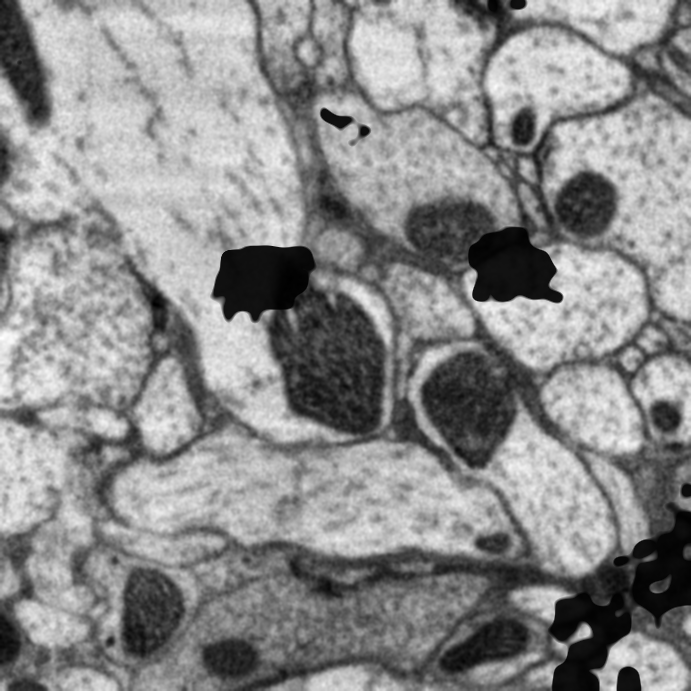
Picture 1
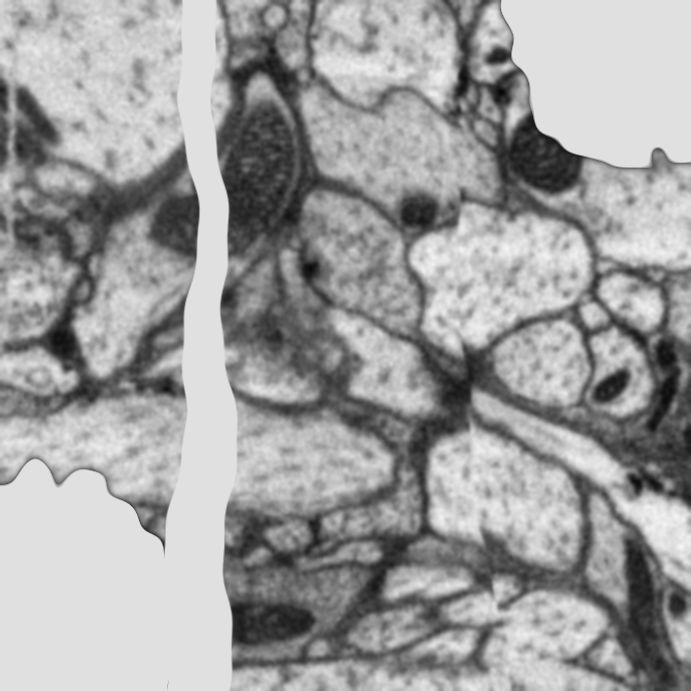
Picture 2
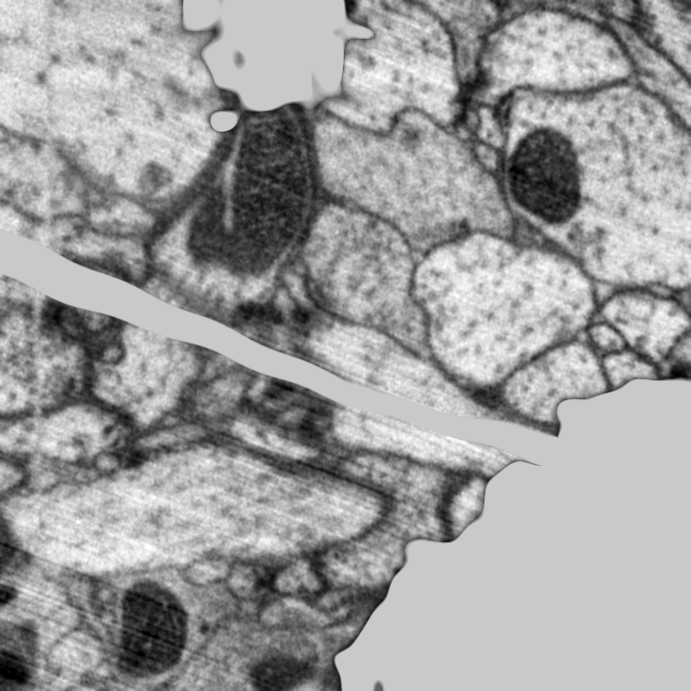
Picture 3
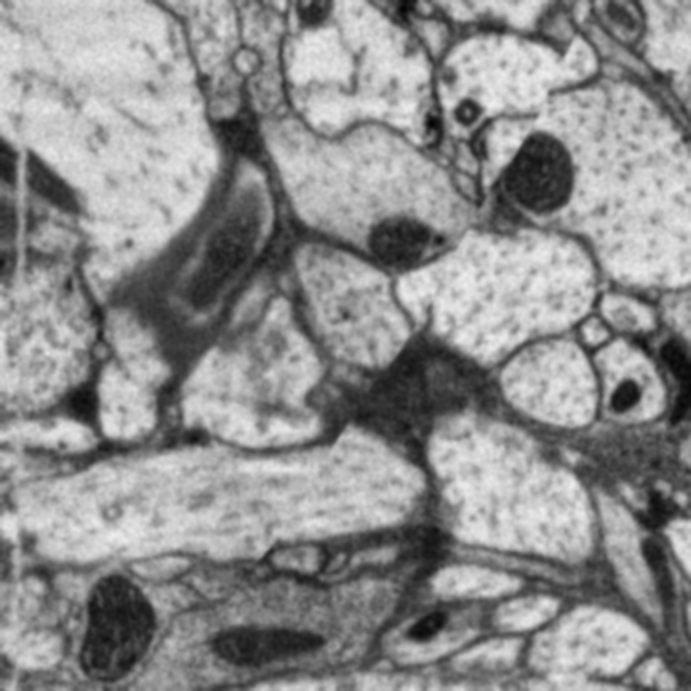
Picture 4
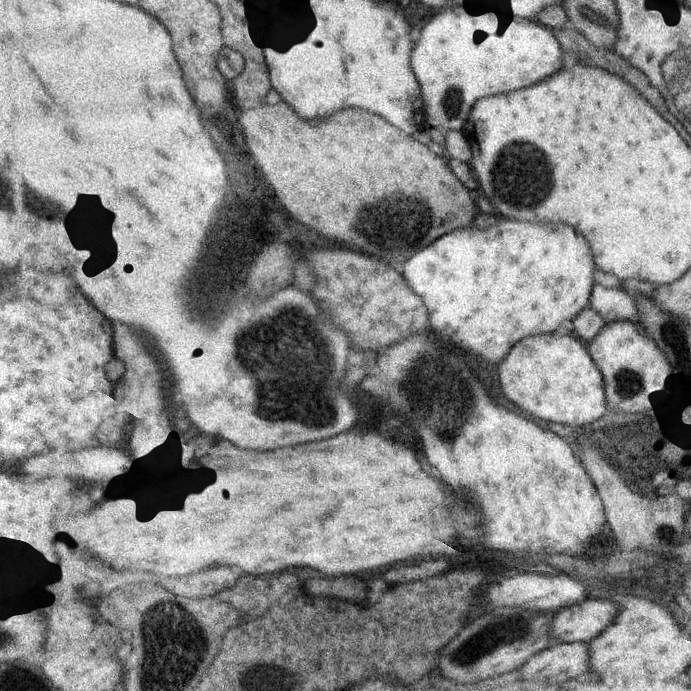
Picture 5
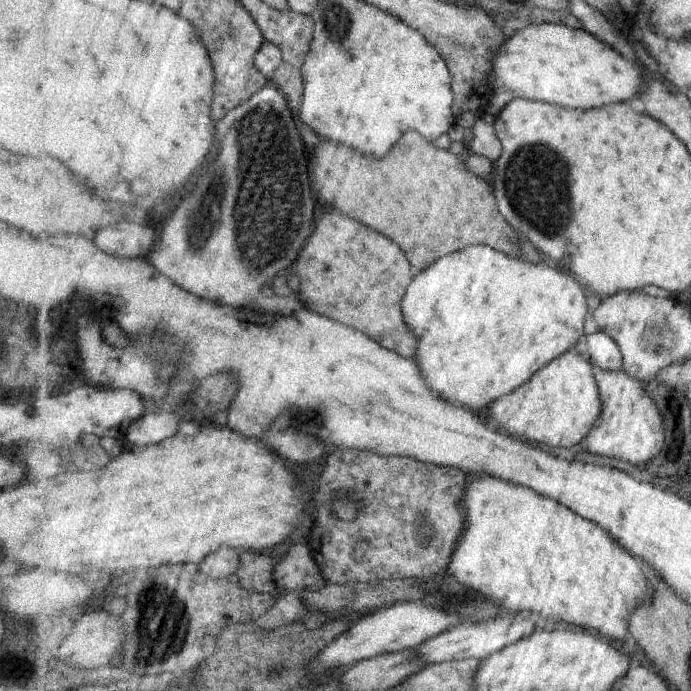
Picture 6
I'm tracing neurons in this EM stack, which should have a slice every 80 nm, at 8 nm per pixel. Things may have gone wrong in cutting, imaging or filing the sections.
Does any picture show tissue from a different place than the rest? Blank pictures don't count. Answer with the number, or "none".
none

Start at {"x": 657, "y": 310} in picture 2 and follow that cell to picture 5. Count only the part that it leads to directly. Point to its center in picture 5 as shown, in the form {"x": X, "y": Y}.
{"x": 613, "y": 305}

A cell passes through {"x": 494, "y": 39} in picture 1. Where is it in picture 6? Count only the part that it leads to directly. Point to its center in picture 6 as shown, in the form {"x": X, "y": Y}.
{"x": 370, "y": 78}

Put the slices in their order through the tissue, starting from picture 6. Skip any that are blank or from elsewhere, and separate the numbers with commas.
6, 3, 2, 4, 5, 1

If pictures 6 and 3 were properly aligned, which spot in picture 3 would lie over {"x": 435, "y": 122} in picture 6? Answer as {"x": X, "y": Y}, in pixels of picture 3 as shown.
{"x": 439, "y": 110}

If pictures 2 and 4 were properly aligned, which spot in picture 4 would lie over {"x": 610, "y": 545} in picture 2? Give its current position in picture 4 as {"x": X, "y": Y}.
{"x": 635, "y": 564}

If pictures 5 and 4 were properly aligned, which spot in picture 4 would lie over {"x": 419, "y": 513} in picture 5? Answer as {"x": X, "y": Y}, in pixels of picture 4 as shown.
{"x": 408, "y": 500}

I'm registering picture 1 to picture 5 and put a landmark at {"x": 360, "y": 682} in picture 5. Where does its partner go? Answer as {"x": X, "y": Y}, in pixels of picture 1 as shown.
{"x": 337, "y": 674}

